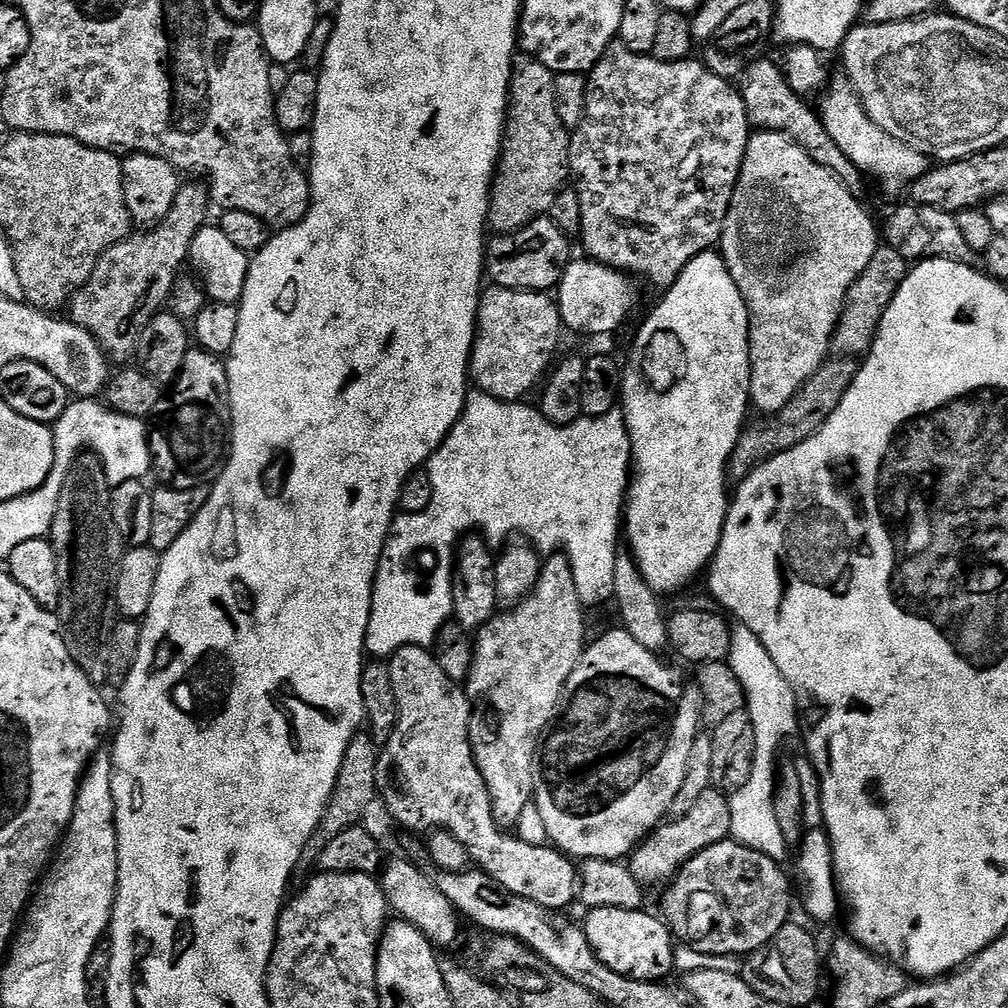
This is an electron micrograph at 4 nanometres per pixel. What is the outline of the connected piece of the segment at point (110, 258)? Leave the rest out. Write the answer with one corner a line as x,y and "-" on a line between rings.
181,183
178,194
174,198
174,206
170,206
166,218
147,230
129,235
127,240
119,240
117,244
105,250
94,266
94,274
90,274
83,288
72,297
70,301
72,323
81,324
86,331
92,333
100,341
100,347
113,361
124,360
131,352
133,355
137,351
145,326
167,305
174,282
177,276
181,275
183,268
180,267
189,259
194,238
208,220
206,219
208,208
210,209
210,192
203,183

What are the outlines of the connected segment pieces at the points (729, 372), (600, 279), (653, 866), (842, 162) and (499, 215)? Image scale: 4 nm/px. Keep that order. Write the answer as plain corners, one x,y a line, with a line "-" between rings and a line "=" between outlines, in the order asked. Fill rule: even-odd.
709,250
698,254
682,270
682,274
671,288
663,293
660,305
648,316
648,321
640,328
636,341
632,344
632,353
628,356
628,365
622,368
622,411
624,424
628,427
628,437
632,443
632,464
634,471
630,476
630,483
626,493
626,507
622,512
622,520
626,525
627,547
636,564
640,568
646,582
657,594
683,593
688,583
696,575
703,573
716,557
716,551
720,545
720,539
724,533
724,519
728,517
728,505
730,503
730,484
728,475
728,461
732,459
732,452
736,449
736,443
740,433
746,427
750,412
750,354
748,353
748,307
726,266
723,256
719,251
=
591,258
573,259
558,285
560,322
572,332
589,332
592,336
604,336
620,328
628,315
636,308
636,284
629,273
619,271
=
711,787
694,802
694,807
681,816
661,823
655,832
648,833
646,839
631,853
630,869
634,878
643,886
649,884
667,885
694,854
729,839
732,834
732,802
725,793
=
756,60
746,68
748,80
740,86
740,93
746,106
749,125
758,130
786,133
789,139
802,145
824,168
839,177
853,195
860,196
864,190
864,174
856,164
850,162
846,154
830,138
828,131
820,121
819,115
804,103
805,99
789,86
784,79
783,69
768,60
=
529,63
528,80
520,92
513,91
508,105
508,115
504,125
504,141
500,144
498,171
492,181
492,196
488,199
488,222
491,231
496,234
516,232
525,228
532,220
539,220
551,213
556,196
565,187
564,179
569,179
568,145
569,129
564,129
564,120
560,117
560,108
556,105
556,84
554,74
546,66

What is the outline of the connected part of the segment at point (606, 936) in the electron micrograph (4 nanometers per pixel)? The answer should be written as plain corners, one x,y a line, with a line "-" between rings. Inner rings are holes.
593,908
587,913
589,916
582,920
582,927
594,954
610,966
610,970
635,980
664,982
669,979
667,976
671,974
672,967
677,967
678,948
671,927
659,915
651,916
646,911

